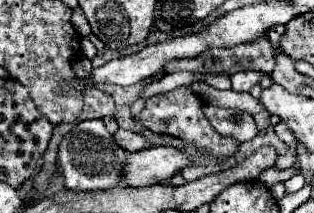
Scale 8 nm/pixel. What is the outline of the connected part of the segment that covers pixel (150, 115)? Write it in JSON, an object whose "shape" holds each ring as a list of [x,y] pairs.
{"shape":[[[178,87],[178,89],[170,91],[170,93],[160,93],[160,95],[154,95],[154,97],[146,99],[144,109],[134,117],[134,121],[148,127],[152,133],[178,137],[178,139],[194,145],[196,149],[202,149],[204,153],[210,153],[212,157],[218,159],[218,163],[222,163],[224,159],[232,157],[238,151],[240,141],[220,135],[210,125],[210,121],[206,119],[202,107],[204,107],[204,99],[200,95],[196,95],[190,87]]]}

